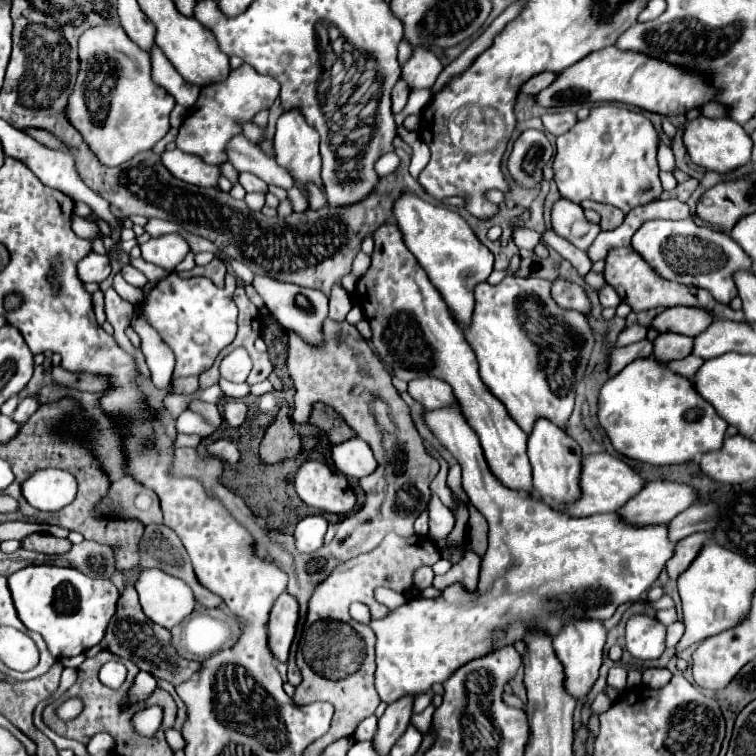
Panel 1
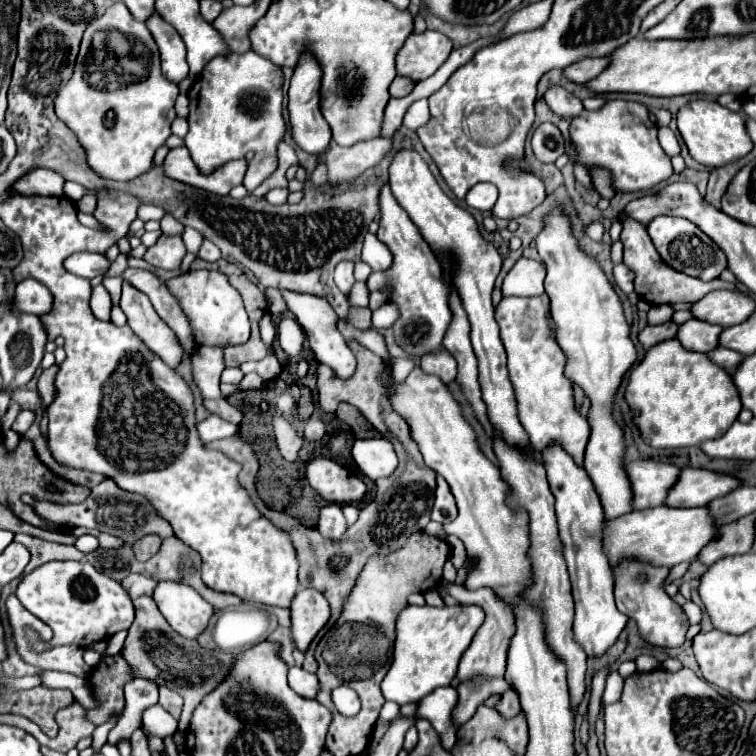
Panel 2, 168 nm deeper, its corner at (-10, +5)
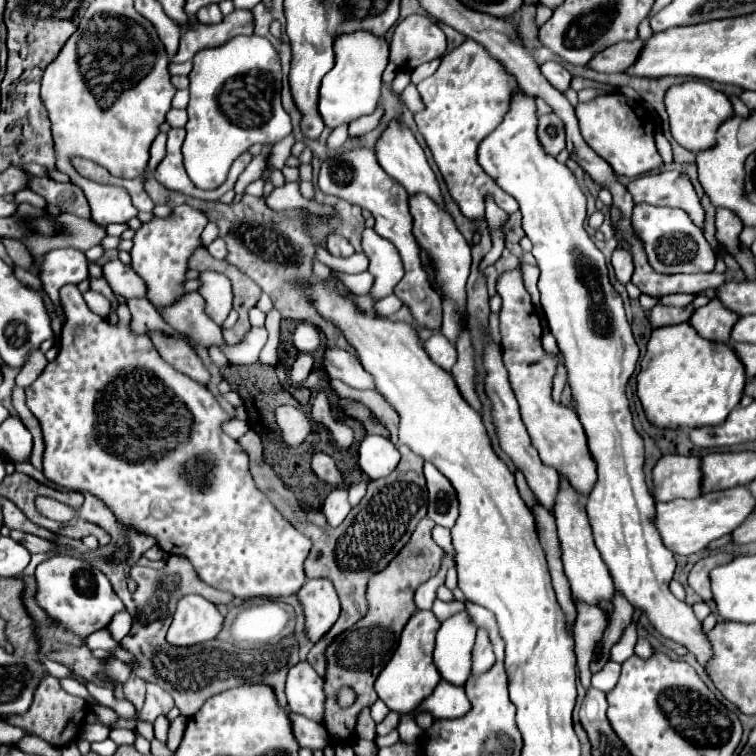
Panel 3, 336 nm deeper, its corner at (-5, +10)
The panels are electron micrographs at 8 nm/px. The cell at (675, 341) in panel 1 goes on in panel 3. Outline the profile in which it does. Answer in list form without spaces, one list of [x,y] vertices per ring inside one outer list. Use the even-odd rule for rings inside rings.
[[[711,300],[707,306],[693,312],[689,318],[689,324],[697,330],[701,338],[707,338],[711,342],[729,342],[729,332],[739,316],[731,310],[727,310],[719,300]]]

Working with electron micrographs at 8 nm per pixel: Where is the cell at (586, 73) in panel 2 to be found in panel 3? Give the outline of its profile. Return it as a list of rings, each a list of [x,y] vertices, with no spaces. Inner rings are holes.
[[[633,40],[633,42],[619,42],[613,44],[609,48],[605,48],[603,52],[599,52],[589,64],[587,68],[595,70],[595,72],[605,72],[605,74],[613,74],[613,72],[625,72],[629,68],[629,64],[633,60],[637,60],[639,56],[639,48],[643,48],[643,40]]]

